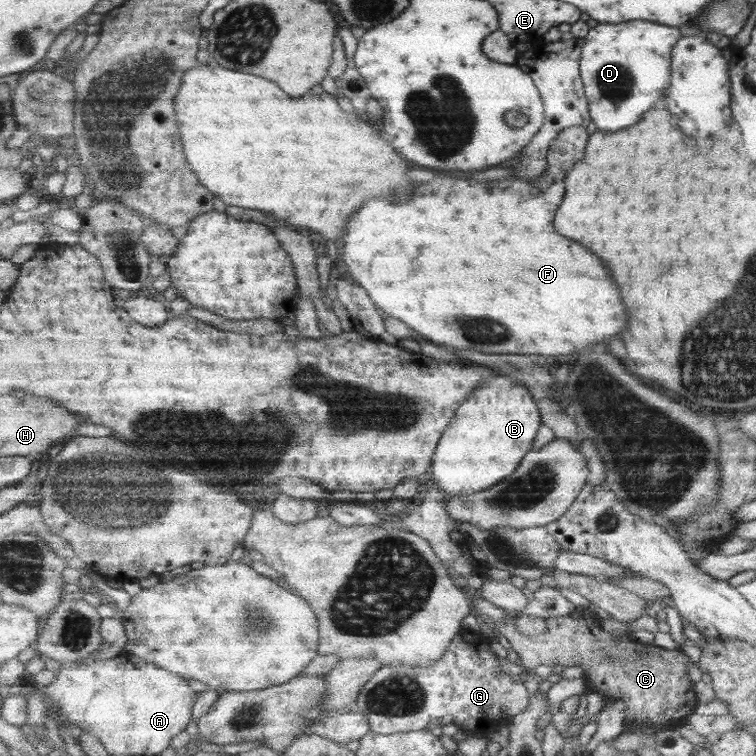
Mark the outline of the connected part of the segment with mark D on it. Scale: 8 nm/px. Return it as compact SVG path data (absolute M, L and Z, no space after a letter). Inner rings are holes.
M640 19L614 24L591 24L581 47L580 71L585 85L585 95L588 97L590 116L597 130L618 132L622 128L636 124L646 110L664 106L664 96L670 86L672 49L681 35L678 29L678 27Z

